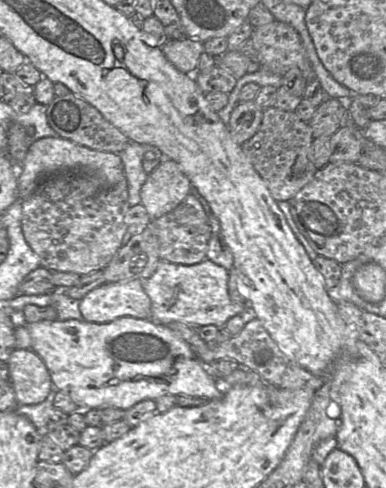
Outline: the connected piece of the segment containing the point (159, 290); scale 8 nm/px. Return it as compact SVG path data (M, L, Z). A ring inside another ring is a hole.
M209 259L193 265L161 261L154 274L142 280L151 300L151 320L167 325L180 322L193 328L215 325L223 328L232 317L242 315L245 307L233 302L228 293L229 271Z

